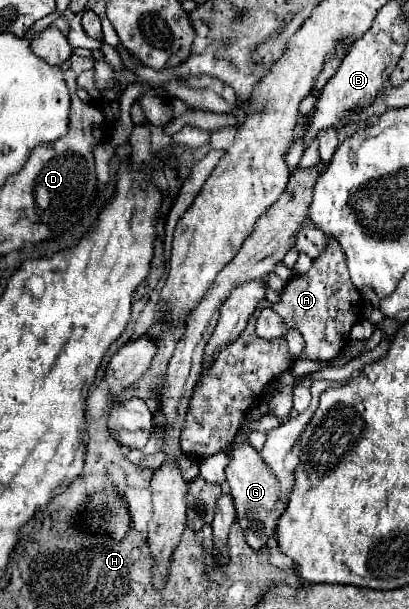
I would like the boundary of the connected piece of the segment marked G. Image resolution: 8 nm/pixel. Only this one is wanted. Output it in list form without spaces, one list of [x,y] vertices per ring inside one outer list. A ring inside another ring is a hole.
[[[233,439],[225,449],[221,449],[229,455],[229,465],[225,469],[227,473],[227,483],[231,497],[235,499],[235,509],[237,509],[237,519],[239,525],[245,531],[247,543],[253,549],[261,549],[267,545],[269,537],[275,533],[279,513],[275,513],[275,503],[277,503],[277,481],[271,469],[263,463],[261,455],[245,441]]]

